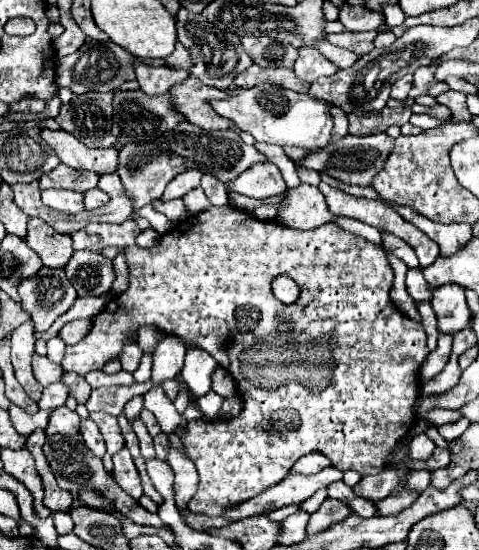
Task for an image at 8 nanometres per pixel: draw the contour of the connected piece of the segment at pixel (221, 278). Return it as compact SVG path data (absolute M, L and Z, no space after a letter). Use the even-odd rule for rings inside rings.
M210 206L208 210L190 216L182 222L178 222L170 232L166 232L160 242L148 250L140 250L138 246L128 246L126 248L126 260L128 260L128 268L130 268L130 286L126 292L118 294L114 300L110 300L106 304L106 308L102 310L102 314L92 318L92 328L90 332L74 346L66 348L64 354L64 362L62 368L64 372L76 372L80 376L86 376L90 370L102 370L102 366L114 358L118 358L124 350L126 344L136 342L138 338L138 328L140 326L154 326L158 330L162 330L164 334L182 338L182 342L186 344L186 348L200 348L206 350L208 354L214 356L214 360L218 362L218 366L222 366L234 380L238 386L238 394L242 398L242 412L236 418L230 420L214 420L214 422L204 422L204 420L192 420L188 422L188 432L182 438L182 444L186 446L186 454L190 456L190 460L194 462L200 482L198 482L198 490L194 494L194 498L188 502L188 508L196 514L206 514L206 516L220 516L222 510L236 506L240 502L246 502L250 498L254 498L256 494L264 492L266 488L278 484L280 480L284 480L284 476L288 474L288 470L292 468L292 464L310 452L322 452L326 458L330 458L332 466L346 472L346 470L356 470L360 476L366 474L382 474L382 470L388 468L388 456L394 450L396 442L400 438L404 438L414 422L414 412L412 406L418 400L418 368L422 366L422 362L428 356L428 348L426 348L426 332L422 328L422 324L406 318L390 300L390 288L392 288L392 268L386 260L386 254L382 248L356 238L348 232L344 232L338 224L328 222L320 228L314 230L292 230L286 226L280 226L278 222L264 222L254 218L252 214L246 214L242 210L236 210L232 206ZM280 274L288 274L290 278L296 280L296 284L300 286L300 296L296 302L292 304L282 304L274 298L270 284L276 276ZM318 342L326 342L330 356L322 362L322 380L330 380L330 382L322 382L322 386L302 386L302 390L296 390L296 382L282 382L278 386L278 382L274 382L274 378L278 378L278 370L282 370L282 350L286 350L288 346L288 362L292 362L294 370L298 370L298 380L314 380L314 360L318 360Z

